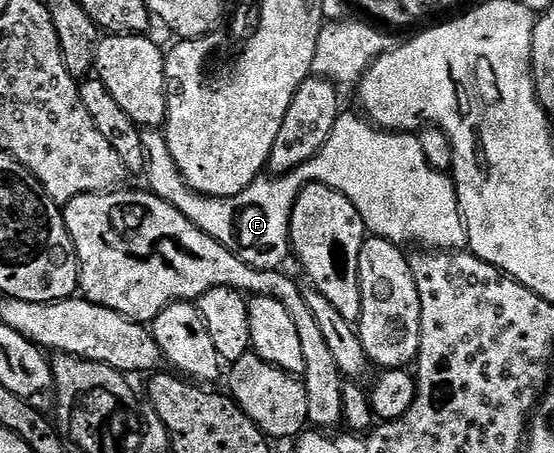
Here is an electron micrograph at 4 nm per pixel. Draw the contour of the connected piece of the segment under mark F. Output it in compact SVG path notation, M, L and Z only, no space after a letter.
M145 130L141 137L145 147L147 177L149 176L148 191L179 209L188 220L195 222L195 226L199 226L199 230L211 234L215 242L227 246L227 250L234 252L247 266L274 270L282 267L285 256L281 253L281 240L283 244L289 239L289 219L303 187L302 181L297 181L298 175L295 172L274 175L269 180L259 178L254 184L247 186L247 190L228 198L205 196L190 188L183 178L160 131Z

